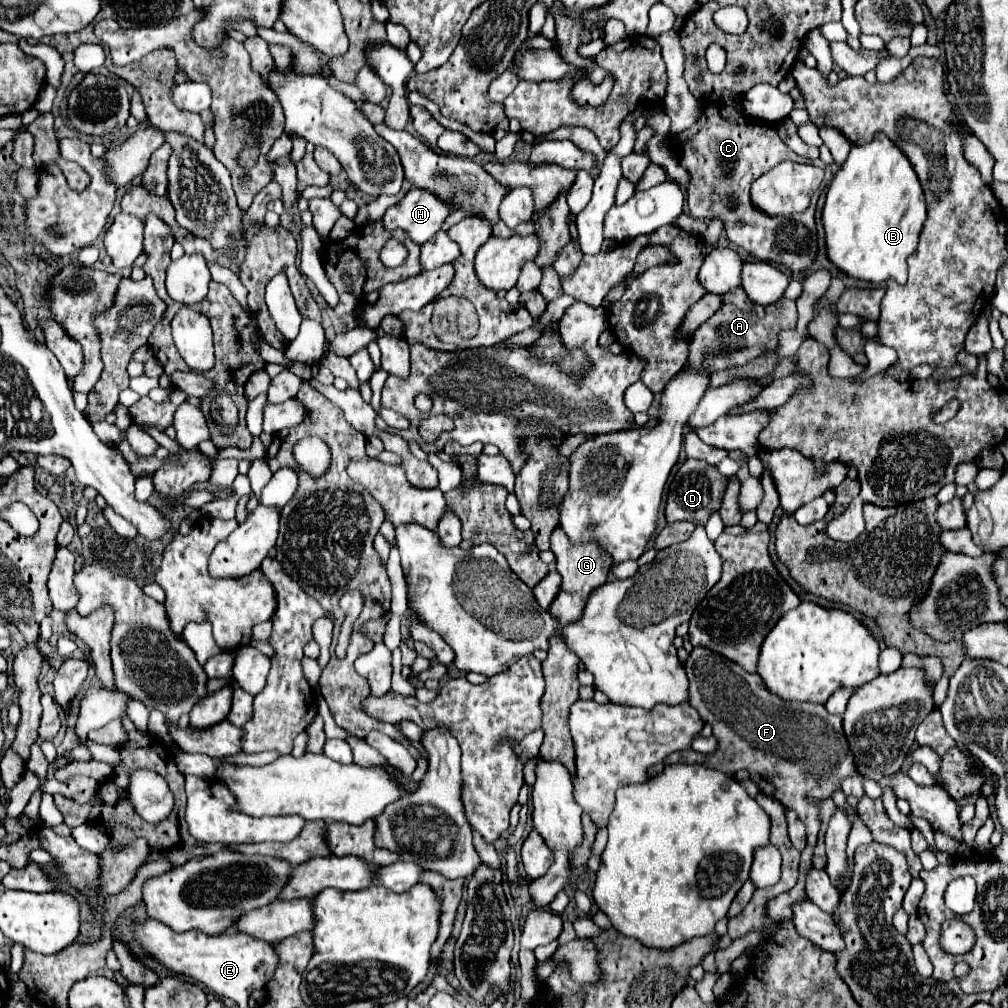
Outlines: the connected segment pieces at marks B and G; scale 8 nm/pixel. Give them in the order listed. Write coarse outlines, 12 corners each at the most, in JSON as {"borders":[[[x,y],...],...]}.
{"borders":[[[877,131],[851,147],[823,207],[829,259],[907,281],[927,203]],[[559,525],[551,551],[563,583],[549,611],[581,617],[589,593],[607,581],[611,555],[571,543]]]}

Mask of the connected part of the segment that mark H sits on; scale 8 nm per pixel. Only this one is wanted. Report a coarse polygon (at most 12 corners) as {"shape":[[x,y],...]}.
{"shape":[[411,189],[383,225],[423,245],[441,231],[453,201]]}

